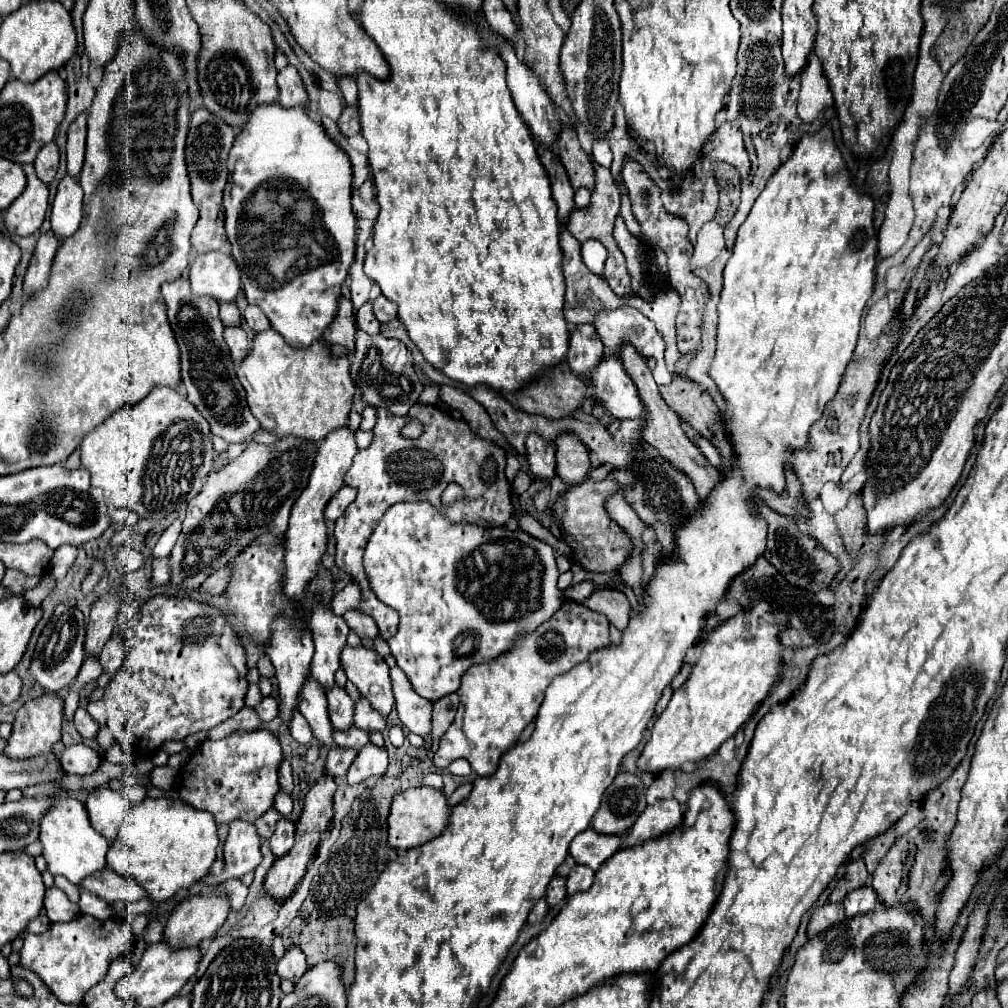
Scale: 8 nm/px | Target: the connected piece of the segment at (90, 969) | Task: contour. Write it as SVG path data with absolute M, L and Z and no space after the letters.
M78 915L76 919L72 919L68 923L52 923L48 927L48 931L44 931L40 935L26 931L24 933L24 945L20 949L20 965L24 969L32 969L62 1003L80 1005L84 993L92 985L96 985L96 981L100 981L100 977L104 977L104 973L108 971L108 965L116 957L126 953L126 949L130 945L130 937L132 937L132 931L130 931L126 921L120 921L120 919L100 921L100 919L92 917L92 915Z

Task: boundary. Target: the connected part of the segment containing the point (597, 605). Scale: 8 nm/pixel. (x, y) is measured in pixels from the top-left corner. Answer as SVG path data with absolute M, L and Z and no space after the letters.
M596 589L588 599L584 599L584 605L592 611L600 611L606 615L610 625L624 631L630 623L630 603L626 595L618 589Z

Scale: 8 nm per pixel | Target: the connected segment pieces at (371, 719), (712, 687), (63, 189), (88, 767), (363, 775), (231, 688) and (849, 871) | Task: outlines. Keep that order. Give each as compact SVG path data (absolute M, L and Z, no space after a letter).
M360 699L356 705L354 705L354 713L356 713L356 721L354 725L366 733L374 733L374 731L380 731L384 733L386 731L386 719L368 703L368 699Z
M756 603L752 605L750 611L742 609L736 617L720 623L706 637L702 655L694 663L690 677L680 689L674 691L668 707L656 719L650 731L650 741L646 743L642 755L636 761L638 771L660 775L668 769L678 771L682 763L698 763L714 755L716 749L748 721L756 703L760 703L772 691L774 683L778 681L780 665L782 665L782 645L778 641L778 633L782 629L786 629L786 615L774 615L772 605L768 603Z
M64 177L52 203L52 233L62 243L78 229L82 219L82 189L76 179Z
M72 745L72 747L66 747L62 757L60 757L60 763L64 767L64 771L72 773L72 775L88 775L88 773L94 773L100 765L100 755L96 749L88 747L88 745Z
M368 743L366 747L362 747L356 755L356 759L352 761L350 769L348 769L348 785L358 785L362 781L366 781L372 775L384 775L388 767L388 753L386 749L380 749L372 743Z
M158 595L158 597L152 597L150 601L144 603L142 611L134 615L134 619L128 621L126 629L122 631L124 635L124 641L126 641L126 659L124 659L124 665L120 667L120 670L110 680L110 683L104 688L103 699L105 701L105 724L99 725L100 727L107 727L114 739L114 744L118 743L122 745L125 752L128 752L138 743L138 749L140 753L144 755L152 755L156 749L162 747L162 743L166 741L182 741L186 739L188 735L194 735L198 731L210 731L212 727L224 723L226 719L230 719L232 715L236 715L242 707L244 707L244 695L246 695L246 657L244 657L244 649L236 637L236 633L232 631L232 627L224 621L224 615L216 609L212 609L210 605L206 603L198 603L198 601L192 601L192 599L178 599L178 597L166 597L166 595Z
M862 859L850 861L848 867L846 867L844 877L836 881L834 891L830 893L830 903L842 903L842 899L844 899L850 891L854 891L854 889L858 889L858 887L864 887L864 885L868 883L868 877L870 877L870 873L868 873L868 869L866 869L866 865L864 865Z

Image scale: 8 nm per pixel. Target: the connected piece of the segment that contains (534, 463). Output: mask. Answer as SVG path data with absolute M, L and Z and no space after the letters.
M530 435L526 439L526 453L528 453L528 463L530 471L544 483L552 483L556 477L556 459L554 459L554 447L552 443L544 441L538 435Z

